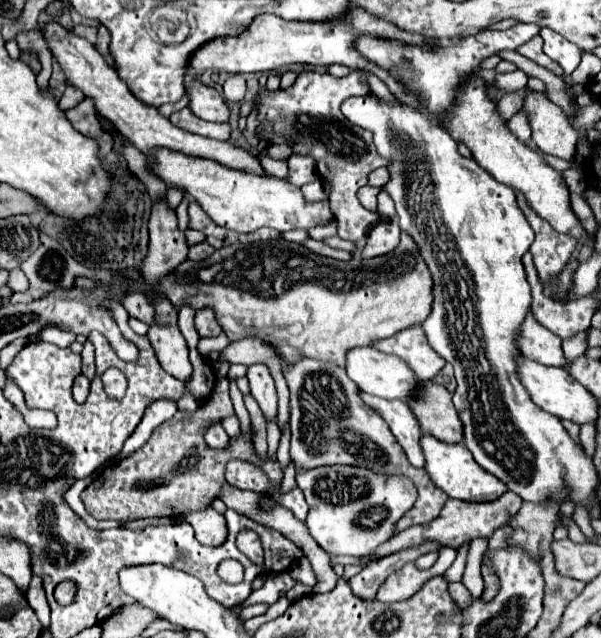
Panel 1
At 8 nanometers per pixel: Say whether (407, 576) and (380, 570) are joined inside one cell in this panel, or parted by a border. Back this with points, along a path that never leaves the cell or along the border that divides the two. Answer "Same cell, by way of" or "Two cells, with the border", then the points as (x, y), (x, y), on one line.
Two cells, with the border (375, 598), (379, 586), (390, 575), (392, 575), (392, 573), (399, 571), (406, 563), (415, 562)

